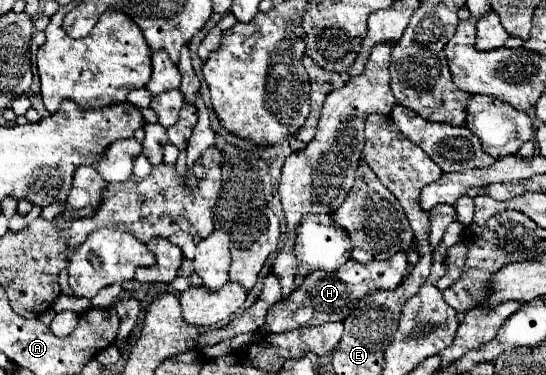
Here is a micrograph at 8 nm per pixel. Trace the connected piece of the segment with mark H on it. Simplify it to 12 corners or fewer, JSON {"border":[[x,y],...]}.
{"border":[[406,251],[314,271],[268,309],[284,333],[344,321],[376,289],[406,277]]}

